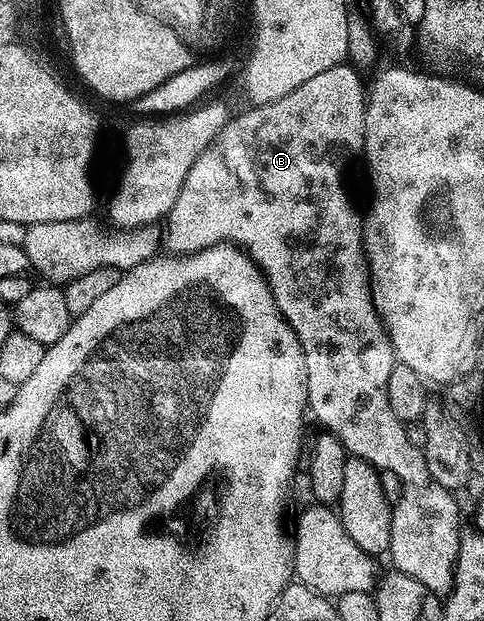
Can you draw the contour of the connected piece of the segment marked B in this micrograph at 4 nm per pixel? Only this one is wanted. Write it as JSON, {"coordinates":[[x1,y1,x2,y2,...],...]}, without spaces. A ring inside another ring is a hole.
{"coordinates":[[346,62,337,64,333,69,325,69,325,73,317,73,317,77,309,77,305,85,297,85,293,93,285,93,285,97,277,97,277,101,260,103,249,107,249,111,235,116,228,120,228,123,219,131,219,135,205,153,193,163,193,169,185,177,181,185,181,193,177,201,173,201,173,209,165,216,162,224,163,235,161,243,170,254,176,256,195,255,206,247,216,247,218,243,228,242,240,249,245,249,251,256,253,262,263,272,263,278,267,280,269,289,277,301,277,309,287,324,297,333,301,341,301,349,305,353,305,373,307,374,307,406,310,414,315,414,315,419,320,423,320,428,326,429,330,434,336,435,343,442,343,448,354,458,363,459,366,463,372,463,377,470,397,473,401,477,403,492,401,501,397,501,391,508,391,550,389,559,392,559,394,570,413,577,413,581,421,581,425,589,429,589,434,595,446,597,451,594,451,586,455,580,455,562,459,556,459,503,452,492,445,490,437,481,433,481,433,473,429,473,429,465,425,461,423,451,413,445,407,436,405,424,393,413,389,405,389,373,393,373,396,365,395,350,387,330,379,320,377,309,373,305,371,296,371,270,367,268,367,256,363,249,363,221,361,211,355,208,351,200,351,191,347,188,347,170,351,167,351,158,357,155,357,149,362,148,365,137,365,109,367,108,368,88,365,86,365,79,359,75,360,72,354,66]]}

